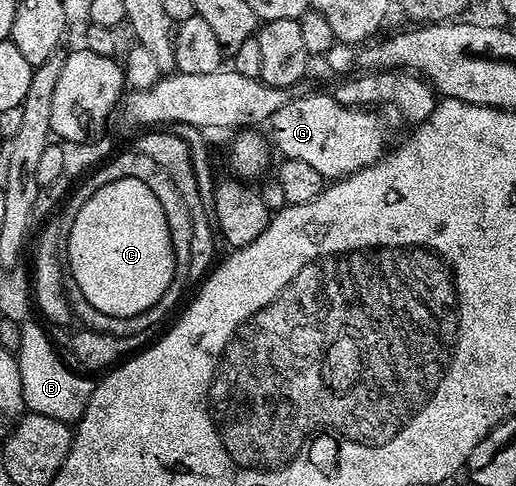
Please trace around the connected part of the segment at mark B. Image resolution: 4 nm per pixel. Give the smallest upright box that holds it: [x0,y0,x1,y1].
[17,320,95,424]

